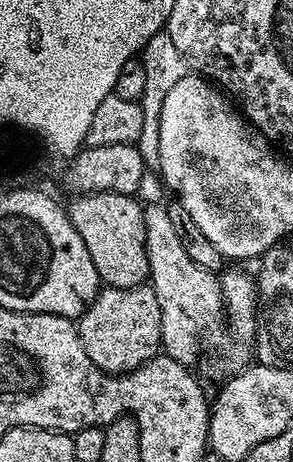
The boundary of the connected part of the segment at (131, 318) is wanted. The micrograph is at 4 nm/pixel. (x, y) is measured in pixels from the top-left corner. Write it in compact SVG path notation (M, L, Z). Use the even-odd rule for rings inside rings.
M147 284L123 289L109 285L90 303L90 307L78 319L82 347L105 375L129 373L151 357L161 352L162 311L158 311L158 299Z

